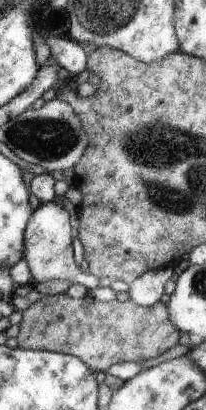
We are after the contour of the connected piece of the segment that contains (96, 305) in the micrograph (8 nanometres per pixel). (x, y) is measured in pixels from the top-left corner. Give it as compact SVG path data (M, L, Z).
M65 293L43 296L23 313L17 336L19 349L51 351L73 355L93 372L106 372L122 362L145 362L176 346L181 330L172 322L172 314L161 300L143 307L133 300L99 302L89 295L69 298Z

